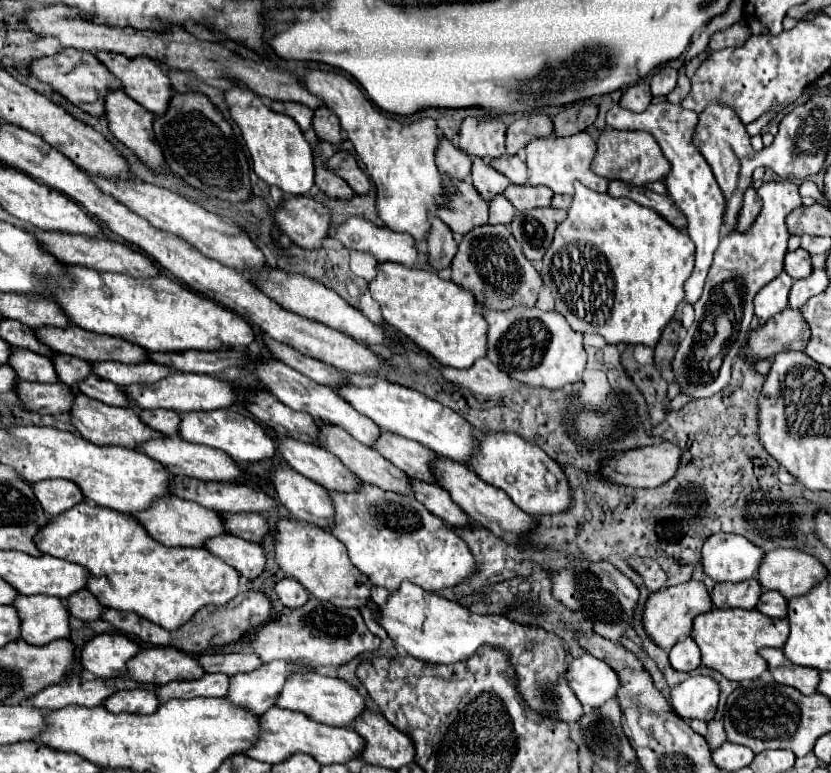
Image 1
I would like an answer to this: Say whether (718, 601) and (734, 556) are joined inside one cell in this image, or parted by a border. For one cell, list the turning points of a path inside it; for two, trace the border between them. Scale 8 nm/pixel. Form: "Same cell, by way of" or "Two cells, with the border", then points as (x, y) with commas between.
Two cells, with the border (717, 583), (740, 583), (743, 581), (747, 581), (747, 579), (754, 579), (757, 577)

